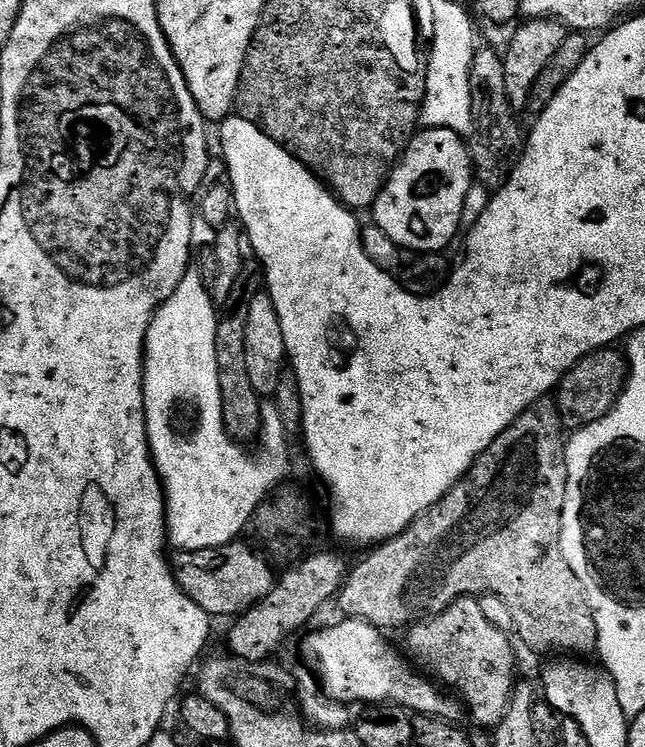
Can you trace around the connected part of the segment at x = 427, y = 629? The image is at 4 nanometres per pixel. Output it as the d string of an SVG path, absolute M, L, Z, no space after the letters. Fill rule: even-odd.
M463 596L442 610L442 614L411 625L406 635L408 648L412 651L411 659L429 677L435 678L441 685L449 684L453 693L460 692L459 699L467 715L468 712L472 715L474 723L481 724L487 730L495 730L512 701L514 681L517 679L516 660L512 657L509 633L493 626L486 614L482 614L479 599Z

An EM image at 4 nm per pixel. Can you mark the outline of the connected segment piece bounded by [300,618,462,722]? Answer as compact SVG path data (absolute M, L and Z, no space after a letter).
M344 618L341 621L341 624L332 624L317 632L309 631L300 644L303 663L319 680L325 697L349 706L399 704L413 714L435 716L449 722L461 719L461 705L451 695L443 696L439 692L441 689L427 675L417 671L407 659L404 661L381 629L367 620Z

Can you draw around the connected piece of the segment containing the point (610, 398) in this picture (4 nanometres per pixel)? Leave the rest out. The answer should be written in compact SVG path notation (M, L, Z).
M609 346L599 348L596 352L591 352L589 356L578 361L560 379L560 383L554 392L554 399L556 401L556 408L560 411L560 423L565 429L585 428L587 424L598 422L616 404L616 400L620 397L621 392L623 392L628 378L628 362L625 353L623 351L615 352L616 350L615 347Z

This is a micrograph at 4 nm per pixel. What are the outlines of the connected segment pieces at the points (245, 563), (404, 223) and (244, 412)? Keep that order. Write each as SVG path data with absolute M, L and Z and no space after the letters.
M240 543L189 552L180 550L175 553L176 557L171 557L172 577L176 585L213 618L243 616L246 610L253 608L259 600L266 598L266 594L272 592L274 575L269 557L263 551L255 552L250 545Z
M424 128L417 131L408 143L404 155L396 162L396 167L384 181L384 189L378 194L376 203L370 209L375 227L382 229L395 244L409 253L445 251L444 247L460 232L459 218L462 217L462 205L466 194L474 183L472 154L465 137L454 134L454 130L445 128Z
M251 271L241 272L238 282L230 289L230 298L219 309L216 322L216 357L218 358L218 386L222 394L222 414L226 430L237 442L255 441L260 435L262 397L250 386L246 370L246 314L257 287Z

